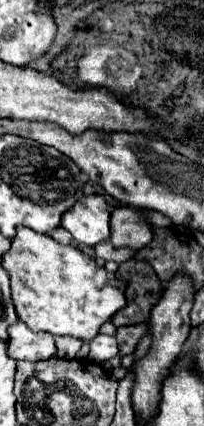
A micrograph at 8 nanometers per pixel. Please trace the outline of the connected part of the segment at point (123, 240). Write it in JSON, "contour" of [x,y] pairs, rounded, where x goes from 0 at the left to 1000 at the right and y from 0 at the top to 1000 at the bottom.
{"contour":[[[578,486],[539,514],[539,566],[559,580],[696,585],[745,566],[745,528],[696,495],[647,486]]]}

